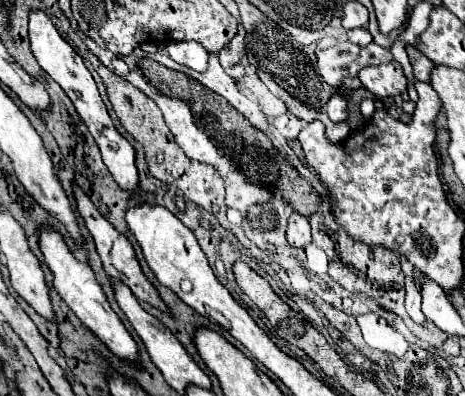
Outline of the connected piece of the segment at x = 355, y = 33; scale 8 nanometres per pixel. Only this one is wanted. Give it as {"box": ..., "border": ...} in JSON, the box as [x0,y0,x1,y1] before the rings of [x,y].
{"box":[348,29,372,45],"border":[[[352,29],[352,31],[348,31],[348,39],[352,43],[358,43],[358,45],[372,43],[372,35],[370,35],[368,29]]]}

